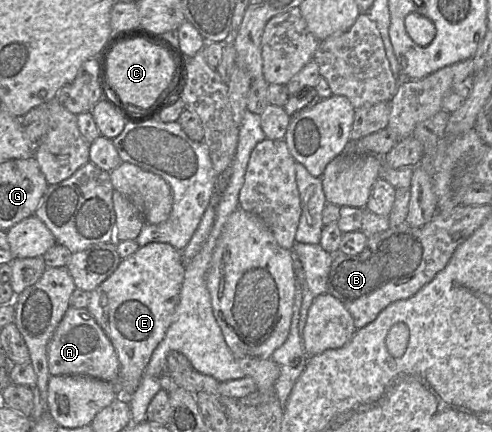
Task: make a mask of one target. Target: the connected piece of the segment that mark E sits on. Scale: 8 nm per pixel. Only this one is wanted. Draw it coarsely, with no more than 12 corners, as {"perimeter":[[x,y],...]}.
{"perimeter":[[152,242],[87,309],[139,386],[172,322],[182,250]]}

